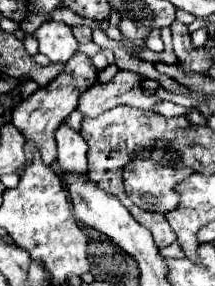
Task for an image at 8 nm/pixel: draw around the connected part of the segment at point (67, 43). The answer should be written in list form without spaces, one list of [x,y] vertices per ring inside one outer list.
[[[45,22],[37,32],[39,40],[39,52],[45,54],[51,62],[65,64],[79,48],[79,42],[75,40],[71,28],[63,22]]]

